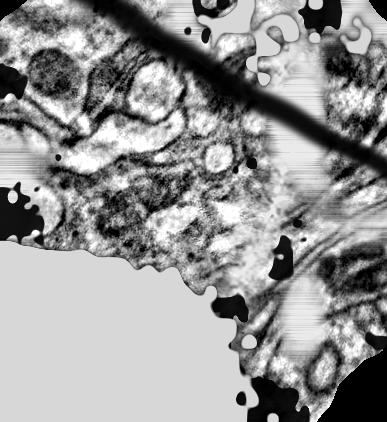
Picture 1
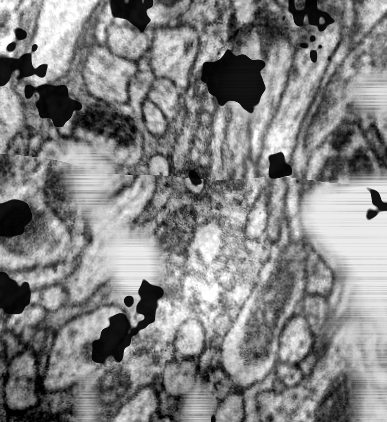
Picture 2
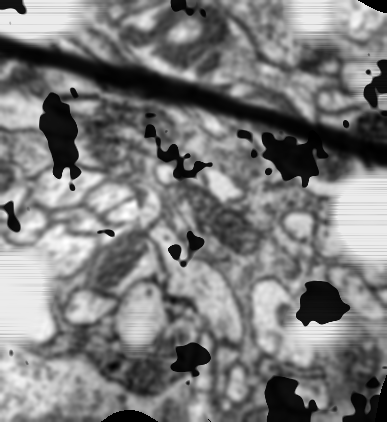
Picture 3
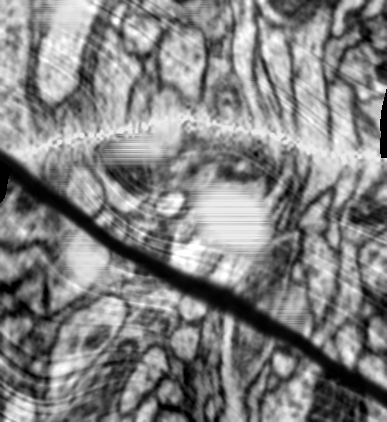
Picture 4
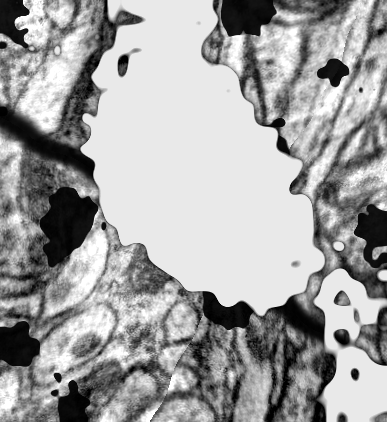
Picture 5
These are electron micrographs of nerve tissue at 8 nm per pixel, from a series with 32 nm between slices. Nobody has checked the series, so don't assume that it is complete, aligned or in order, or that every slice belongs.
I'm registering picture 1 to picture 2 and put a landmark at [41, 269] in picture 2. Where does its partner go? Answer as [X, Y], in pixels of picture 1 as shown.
[42, 113]

